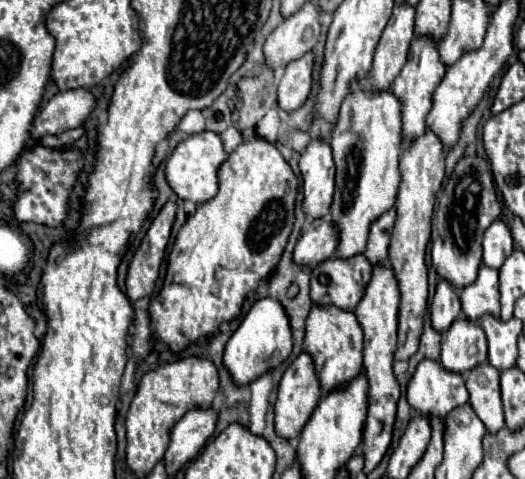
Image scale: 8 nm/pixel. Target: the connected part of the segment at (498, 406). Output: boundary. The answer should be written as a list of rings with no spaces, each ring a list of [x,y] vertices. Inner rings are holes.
[[[484,363],[474,367],[466,375],[466,389],[470,393],[470,405],[480,417],[488,433],[498,433],[504,427],[504,411],[500,399],[500,373]]]

